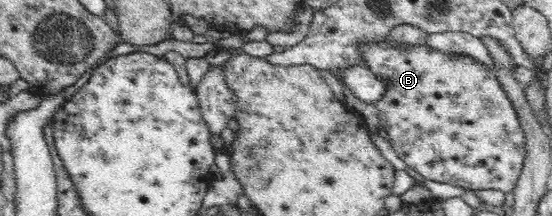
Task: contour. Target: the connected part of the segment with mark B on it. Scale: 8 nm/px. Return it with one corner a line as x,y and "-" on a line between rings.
367,41
359,46
359,54
361,65
378,76
386,88
376,106
379,128
387,130
392,147
414,174
419,170
423,172
425,181
449,184
473,192
499,190
509,197
513,195
525,170
527,144
521,144
525,138
523,124
499,78
495,78
494,68
473,57
447,53
425,44

